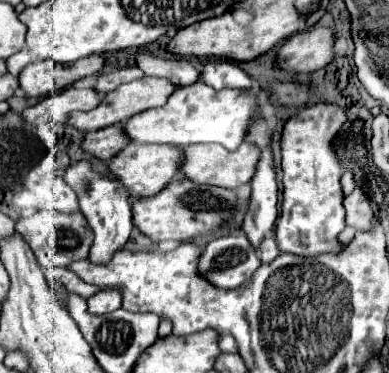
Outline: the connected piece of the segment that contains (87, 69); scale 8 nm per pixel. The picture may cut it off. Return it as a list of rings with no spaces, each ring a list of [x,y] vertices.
[[[89,55],[69,65],[57,65],[47,59],[47,61],[29,63],[19,73],[19,85],[25,97],[43,97],[43,95],[57,93],[83,77],[95,75],[101,69],[103,69],[101,55]]]

